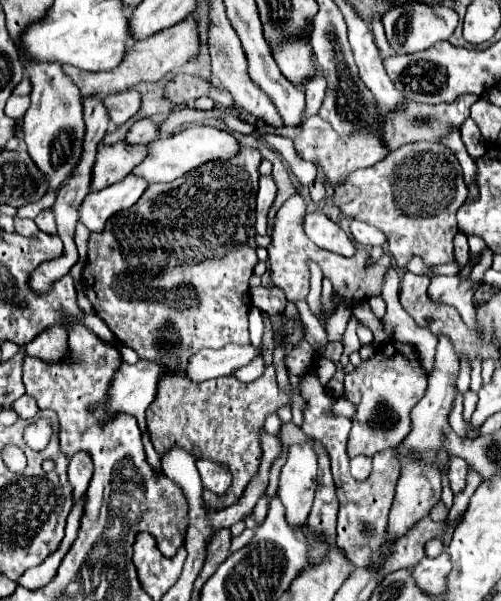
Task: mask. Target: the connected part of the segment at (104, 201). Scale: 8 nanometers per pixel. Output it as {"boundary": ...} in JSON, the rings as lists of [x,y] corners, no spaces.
{"boundary":[[[129,174],[127,178],[123,178],[121,182],[101,190],[101,192],[91,192],[81,208],[81,222],[91,230],[91,232],[101,232],[105,222],[121,210],[131,208],[133,204],[137,204],[137,200],[143,196],[143,192],[149,188],[149,182],[141,176]]]}

